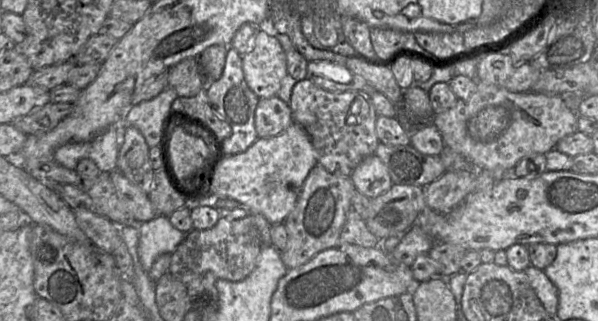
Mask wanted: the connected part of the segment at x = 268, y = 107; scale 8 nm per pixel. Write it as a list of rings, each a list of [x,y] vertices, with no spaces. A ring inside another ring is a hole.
[[[277,95],[259,99],[255,110],[255,129],[259,138],[277,136],[293,122],[289,104]]]

